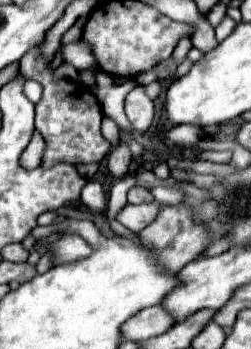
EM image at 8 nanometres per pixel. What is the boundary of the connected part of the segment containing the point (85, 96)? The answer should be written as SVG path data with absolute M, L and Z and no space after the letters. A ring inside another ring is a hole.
M34 46L22 60L20 60L20 74L26 78L32 78L44 86L44 96L36 104L36 130L46 140L46 152L42 166L52 166L56 162L72 162L72 164L88 164L88 162L100 162L112 146L104 140L100 132L102 122L102 108L96 100L96 96L84 86L74 84L70 80L56 80L52 76L52 68L48 60L44 60L38 52L40 46Z

